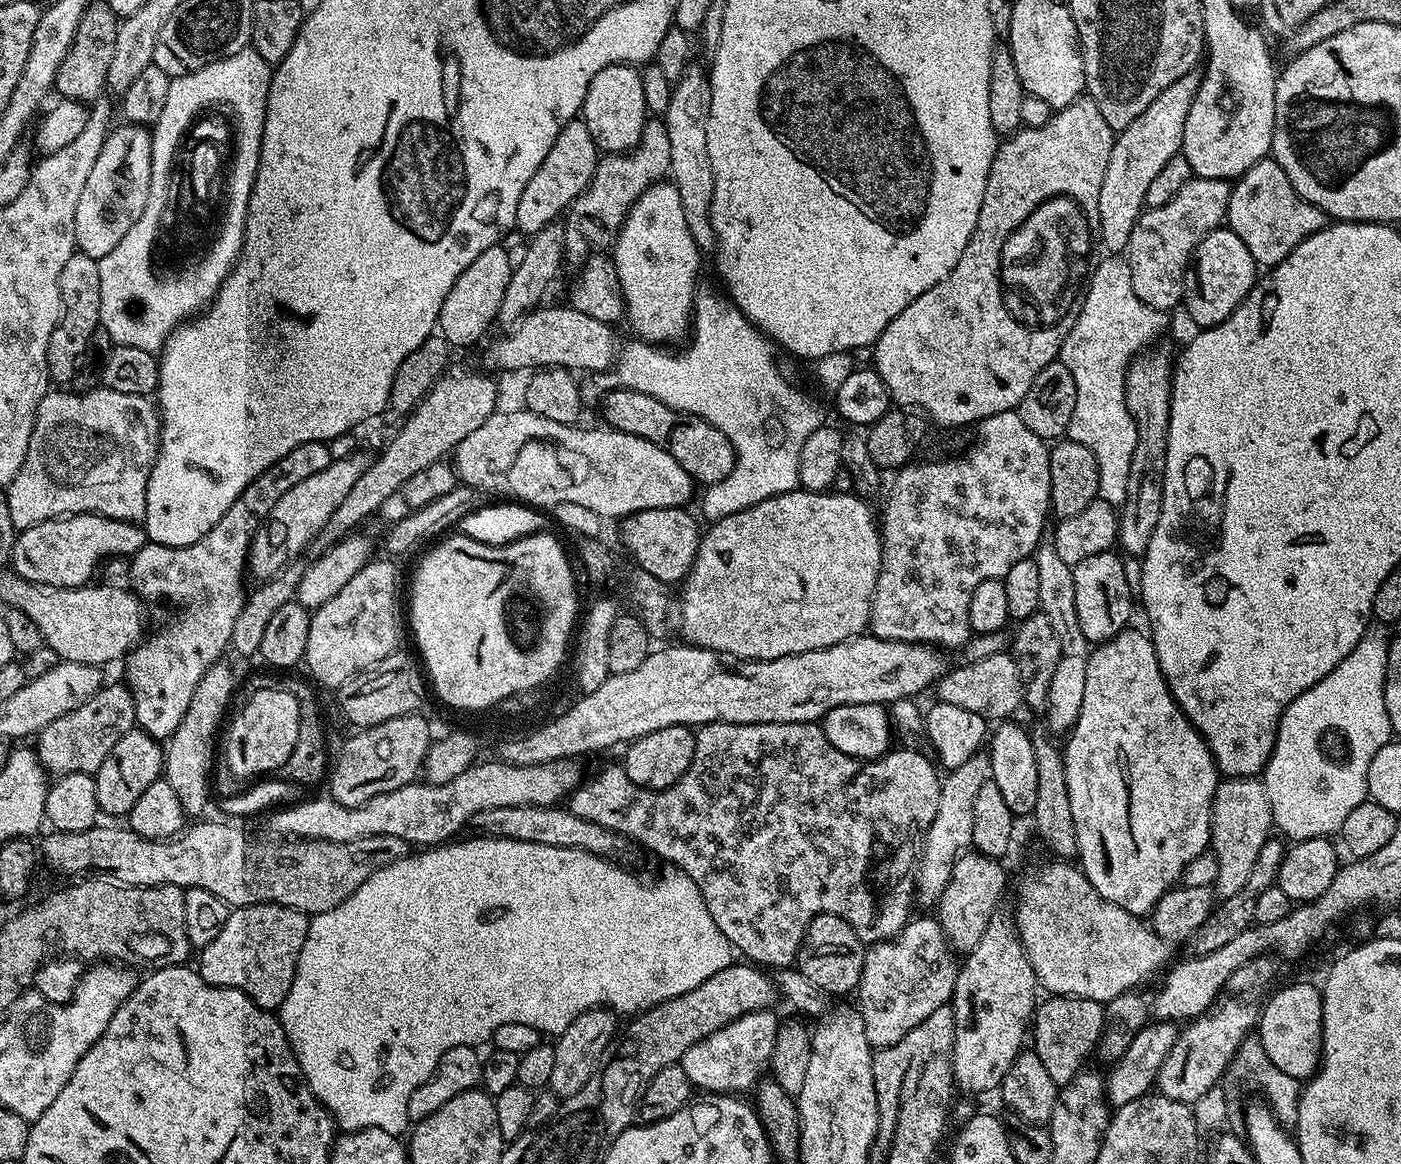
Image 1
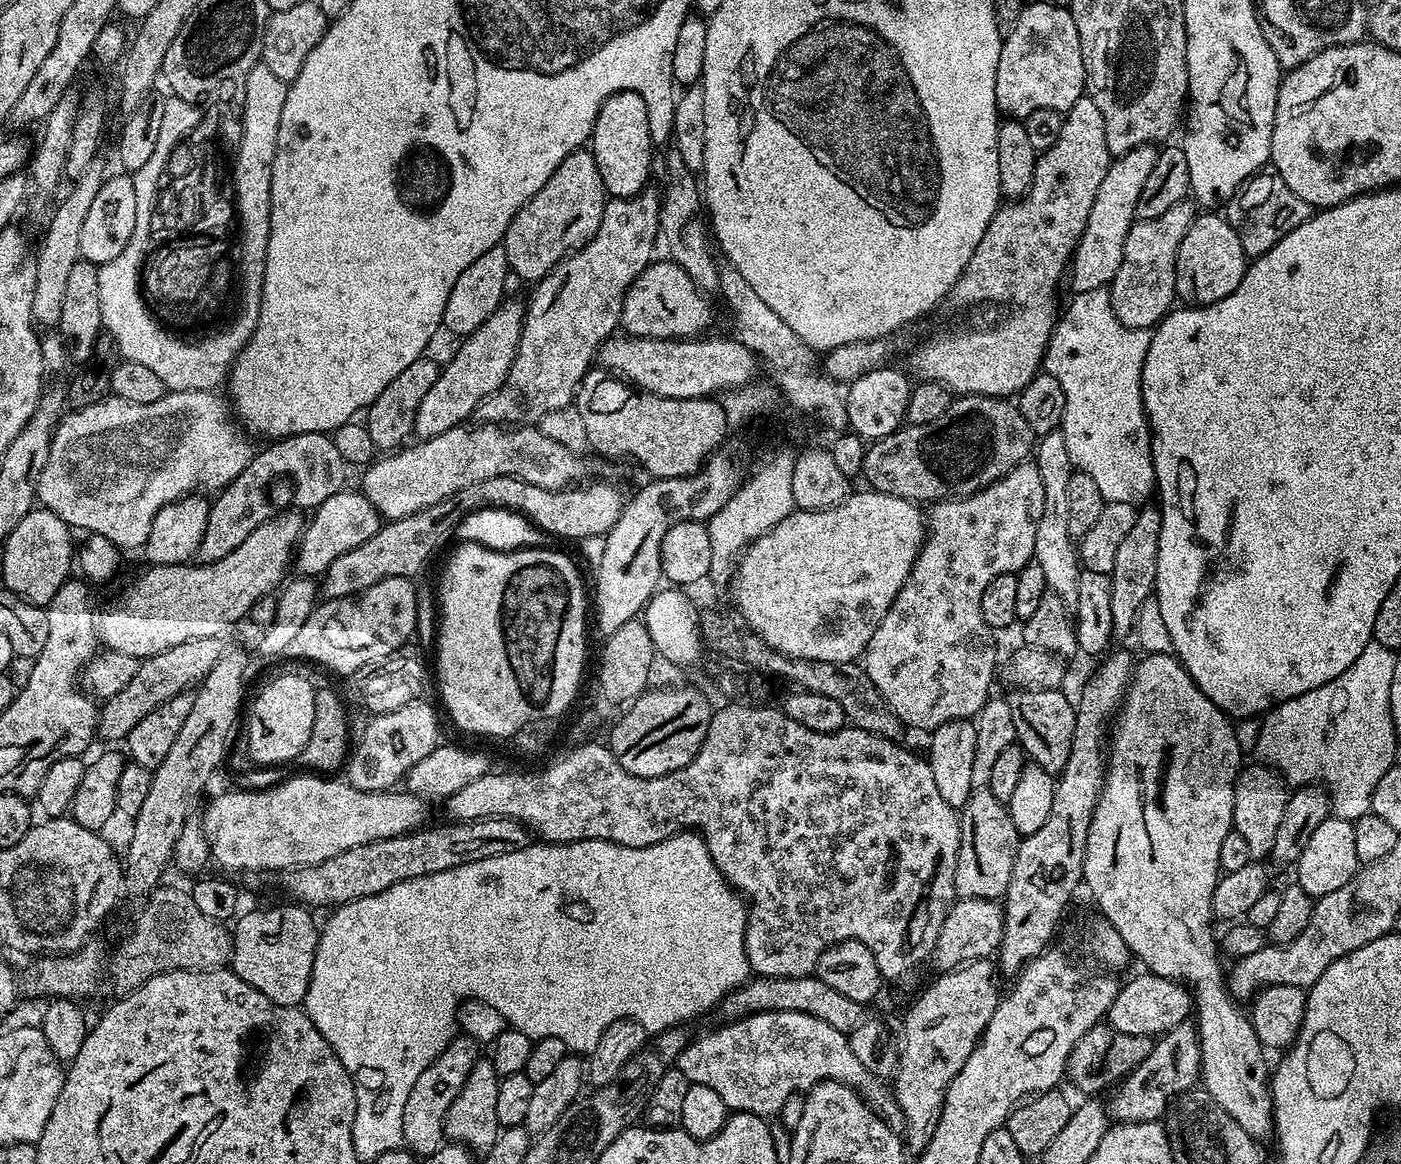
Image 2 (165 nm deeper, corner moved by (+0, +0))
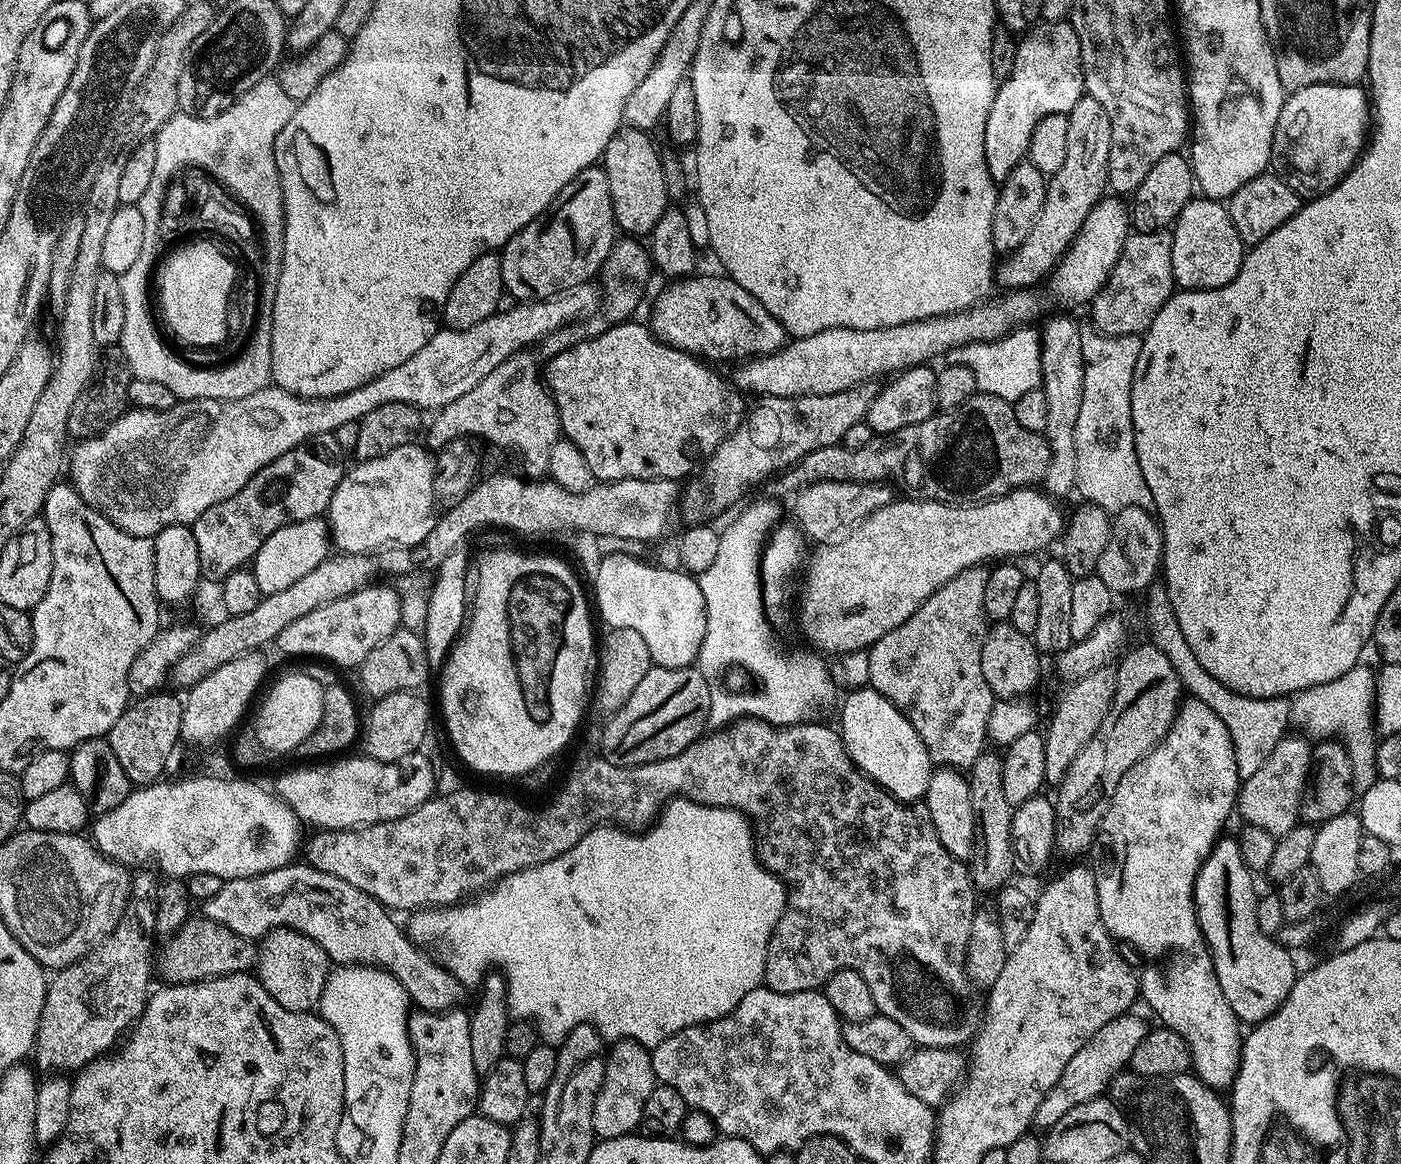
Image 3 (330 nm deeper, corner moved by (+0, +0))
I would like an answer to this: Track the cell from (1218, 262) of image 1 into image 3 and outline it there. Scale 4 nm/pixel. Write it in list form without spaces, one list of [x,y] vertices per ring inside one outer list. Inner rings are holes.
[[[1193,198],[1174,221],[1172,234],[1172,279],[1181,289],[1203,290],[1226,286],[1238,274],[1246,246],[1234,230],[1227,207],[1219,200]]]

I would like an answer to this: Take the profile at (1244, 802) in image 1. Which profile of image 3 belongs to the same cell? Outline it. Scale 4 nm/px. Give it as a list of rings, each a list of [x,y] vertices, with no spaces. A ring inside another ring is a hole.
[[[1284,738],[1272,754],[1249,777],[1243,778],[1238,793],[1238,812],[1247,823],[1262,826],[1270,835],[1284,836],[1300,820],[1300,806],[1310,784],[1314,748],[1307,739]]]

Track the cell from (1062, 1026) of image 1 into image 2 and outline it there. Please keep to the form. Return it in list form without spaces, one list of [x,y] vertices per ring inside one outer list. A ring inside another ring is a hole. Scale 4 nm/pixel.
[[[1107,1023],[1095,1024],[1070,1050],[1070,1058],[1066,1069],[1067,1083],[1072,1083],[1080,1092],[1084,1094],[1100,1094],[1103,1088],[1111,1089],[1121,1083],[1124,1077],[1129,1076],[1134,1069],[1150,1054],[1154,1040],[1150,1036],[1135,1036],[1134,1034],[1122,1034],[1114,1030]]]

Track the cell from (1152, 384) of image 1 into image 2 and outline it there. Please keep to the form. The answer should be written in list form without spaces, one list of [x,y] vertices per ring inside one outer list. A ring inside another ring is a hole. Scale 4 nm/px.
[[[1144,506],[1137,511],[1134,526],[1122,538],[1114,557],[1114,570],[1108,573],[1110,578],[1110,614],[1112,615],[1113,637],[1120,638],[1133,631],[1136,615],[1142,609],[1142,602],[1153,595],[1158,574],[1158,538],[1162,530],[1162,518],[1159,507]]]

